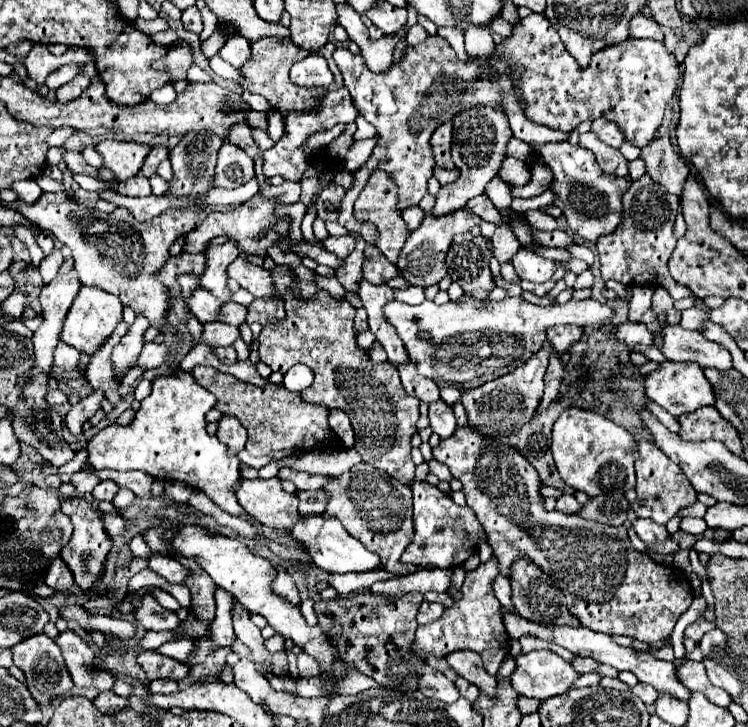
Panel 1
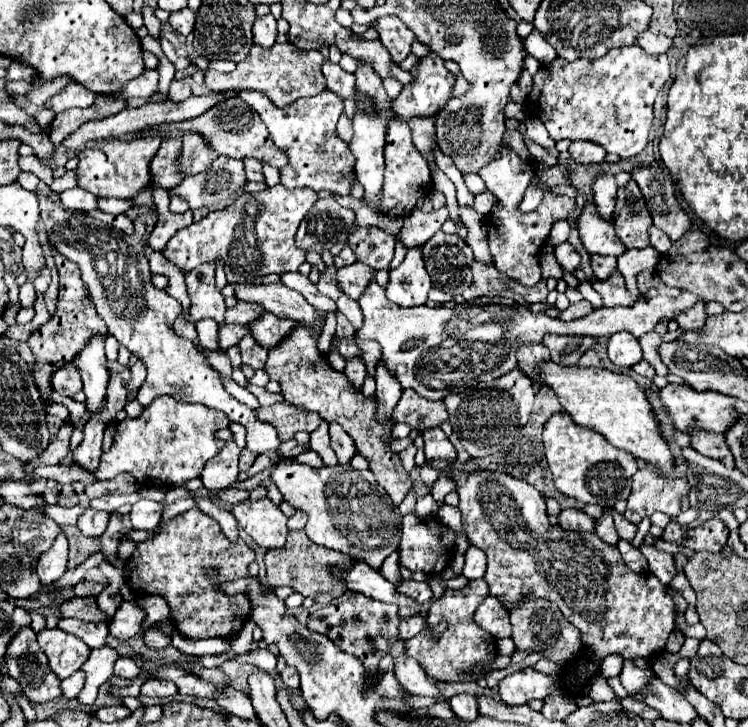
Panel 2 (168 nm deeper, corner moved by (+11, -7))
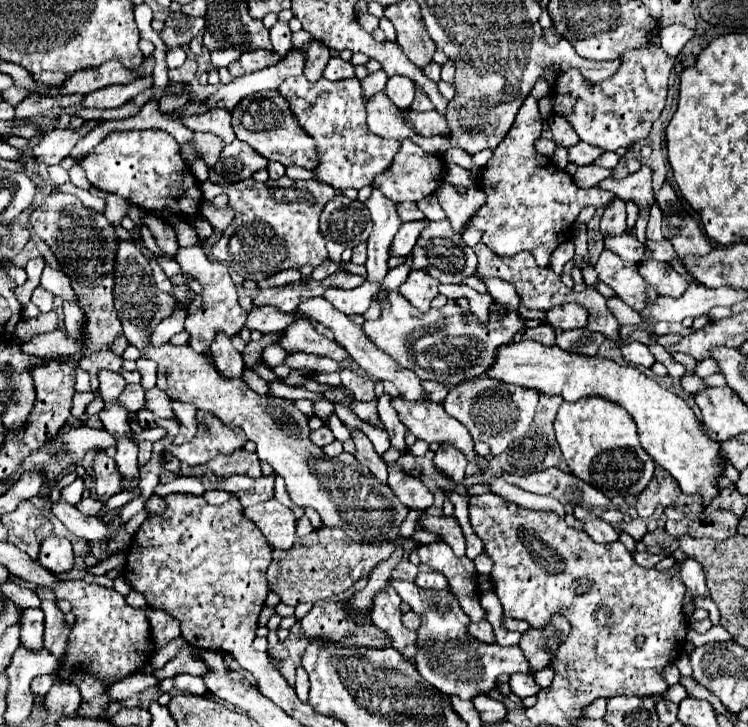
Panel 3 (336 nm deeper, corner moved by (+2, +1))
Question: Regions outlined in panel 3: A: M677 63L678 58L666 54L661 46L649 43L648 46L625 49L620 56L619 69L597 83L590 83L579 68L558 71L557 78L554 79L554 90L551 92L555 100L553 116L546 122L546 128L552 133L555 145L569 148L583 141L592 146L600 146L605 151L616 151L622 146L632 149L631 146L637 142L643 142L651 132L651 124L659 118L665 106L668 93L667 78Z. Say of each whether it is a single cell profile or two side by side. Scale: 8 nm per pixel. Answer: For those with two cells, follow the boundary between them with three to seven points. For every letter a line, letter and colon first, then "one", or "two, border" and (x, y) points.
A: two, border (553, 115), (561, 116), (580, 140)

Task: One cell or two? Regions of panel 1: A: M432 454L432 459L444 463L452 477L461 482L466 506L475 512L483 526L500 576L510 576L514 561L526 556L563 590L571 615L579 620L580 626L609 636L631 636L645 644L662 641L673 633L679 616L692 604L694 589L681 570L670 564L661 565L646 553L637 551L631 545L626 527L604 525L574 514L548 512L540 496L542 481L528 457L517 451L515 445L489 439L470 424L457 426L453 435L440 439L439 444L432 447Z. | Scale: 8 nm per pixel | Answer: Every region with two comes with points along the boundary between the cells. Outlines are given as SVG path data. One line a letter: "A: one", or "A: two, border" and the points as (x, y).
A: one

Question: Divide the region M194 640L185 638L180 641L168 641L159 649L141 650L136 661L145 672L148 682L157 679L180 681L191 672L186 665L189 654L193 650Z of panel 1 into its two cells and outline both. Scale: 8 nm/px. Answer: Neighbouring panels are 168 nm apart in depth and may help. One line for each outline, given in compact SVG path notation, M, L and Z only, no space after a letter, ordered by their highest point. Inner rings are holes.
M185 638L180 641L168 641L163 643L157 653L176 659L177 661L188 662L189 654L193 650L194 640Z
M141 650L137 653L136 661L145 672L148 682L157 679L180 681L191 672L186 662L177 661L153 650Z

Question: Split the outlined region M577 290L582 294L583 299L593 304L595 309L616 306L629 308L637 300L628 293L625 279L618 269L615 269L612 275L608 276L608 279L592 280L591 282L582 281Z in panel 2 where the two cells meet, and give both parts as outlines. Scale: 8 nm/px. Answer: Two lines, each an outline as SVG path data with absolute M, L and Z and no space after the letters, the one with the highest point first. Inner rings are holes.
M618 269L612 272L611 276L605 280L592 280L589 282L592 289L603 299L603 307L623 306L624 308L633 306L636 298L628 293L625 279Z
M582 281L577 290L582 294L583 299L593 304L593 308L600 309L603 307L603 299L592 289L592 285L590 285L589 282Z

